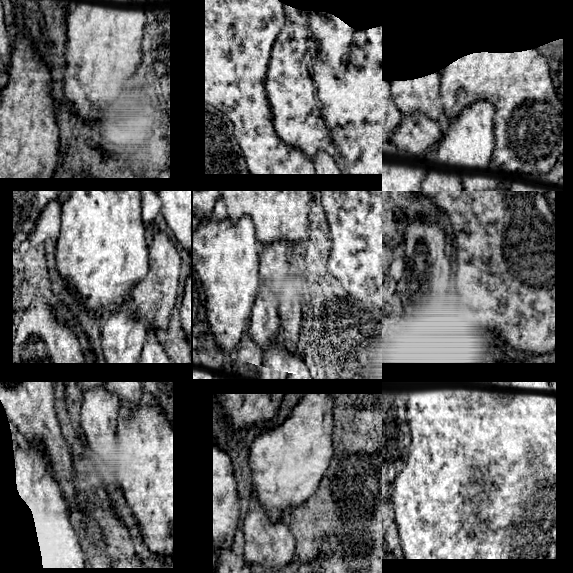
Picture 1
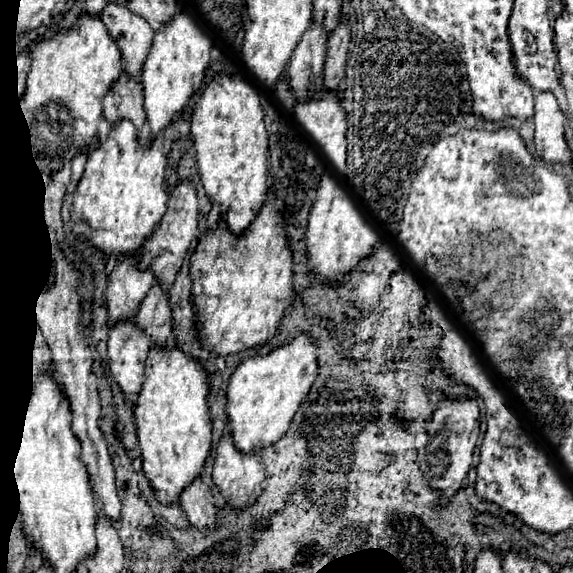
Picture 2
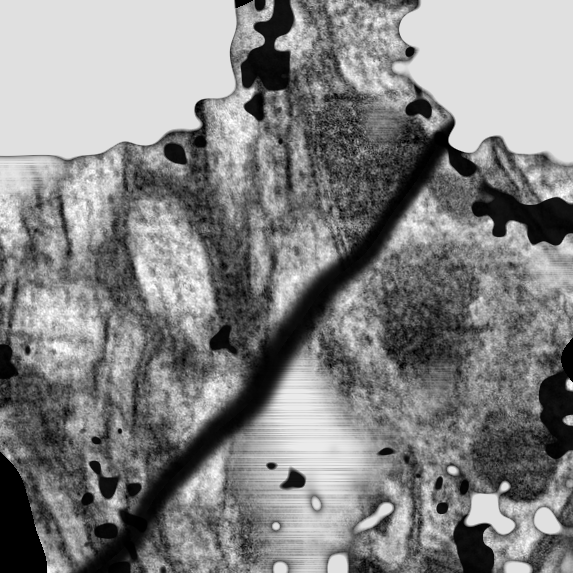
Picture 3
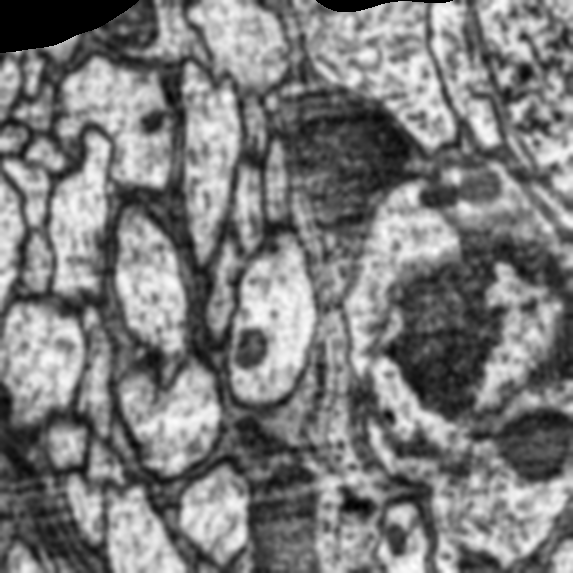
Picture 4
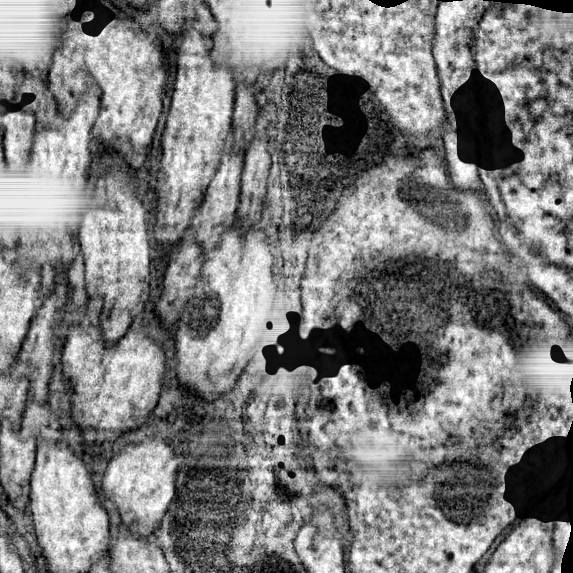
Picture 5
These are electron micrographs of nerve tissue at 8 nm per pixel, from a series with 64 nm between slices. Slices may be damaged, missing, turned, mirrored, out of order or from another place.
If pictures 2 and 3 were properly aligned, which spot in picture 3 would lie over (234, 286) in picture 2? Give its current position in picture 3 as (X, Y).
(200, 392)

